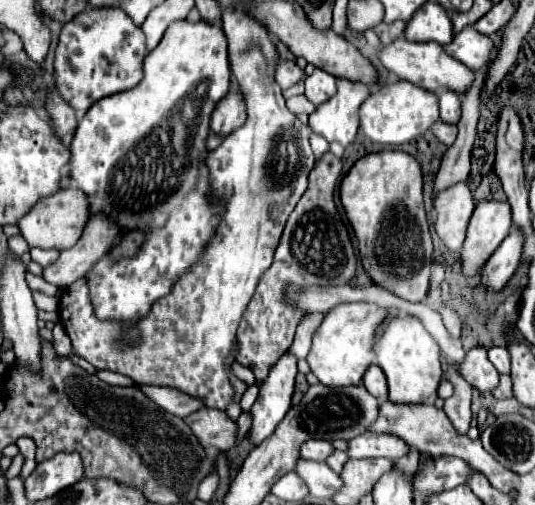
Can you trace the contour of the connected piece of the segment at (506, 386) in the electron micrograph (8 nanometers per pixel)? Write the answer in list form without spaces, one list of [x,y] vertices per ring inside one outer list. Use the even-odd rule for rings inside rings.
[[[500,376],[500,386],[496,386],[496,390],[492,392],[494,398],[512,398],[512,380],[510,376]]]

